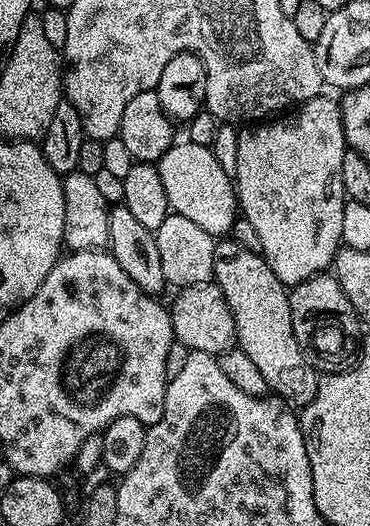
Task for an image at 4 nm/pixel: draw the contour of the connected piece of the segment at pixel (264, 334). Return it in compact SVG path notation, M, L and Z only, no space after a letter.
M237 249L236 254L228 254L217 257L216 272L214 281L220 286L222 296L225 297L226 304L229 305L230 312L233 313L234 328L236 329L236 339L238 348L250 356L250 360L262 372L266 379L269 391L277 398L283 398L289 404L307 404L314 400L316 389L320 383L318 371L311 361L300 349L298 340L294 336L294 324L290 320L290 300L289 291L280 283L278 276L270 272L266 260L255 250Z

